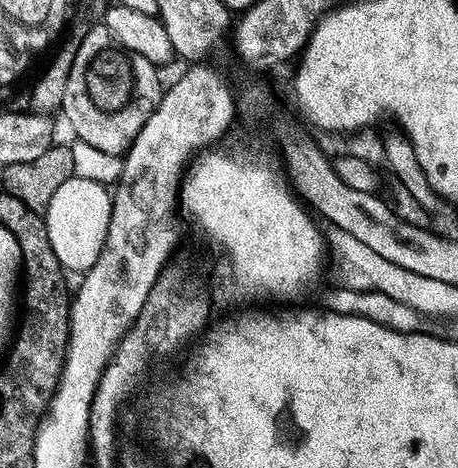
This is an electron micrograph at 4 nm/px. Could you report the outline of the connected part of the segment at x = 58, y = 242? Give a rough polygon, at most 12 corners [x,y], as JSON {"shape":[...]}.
{"shape":[[72,176],[45,211],[64,271],[86,272],[106,242],[108,187]]}

